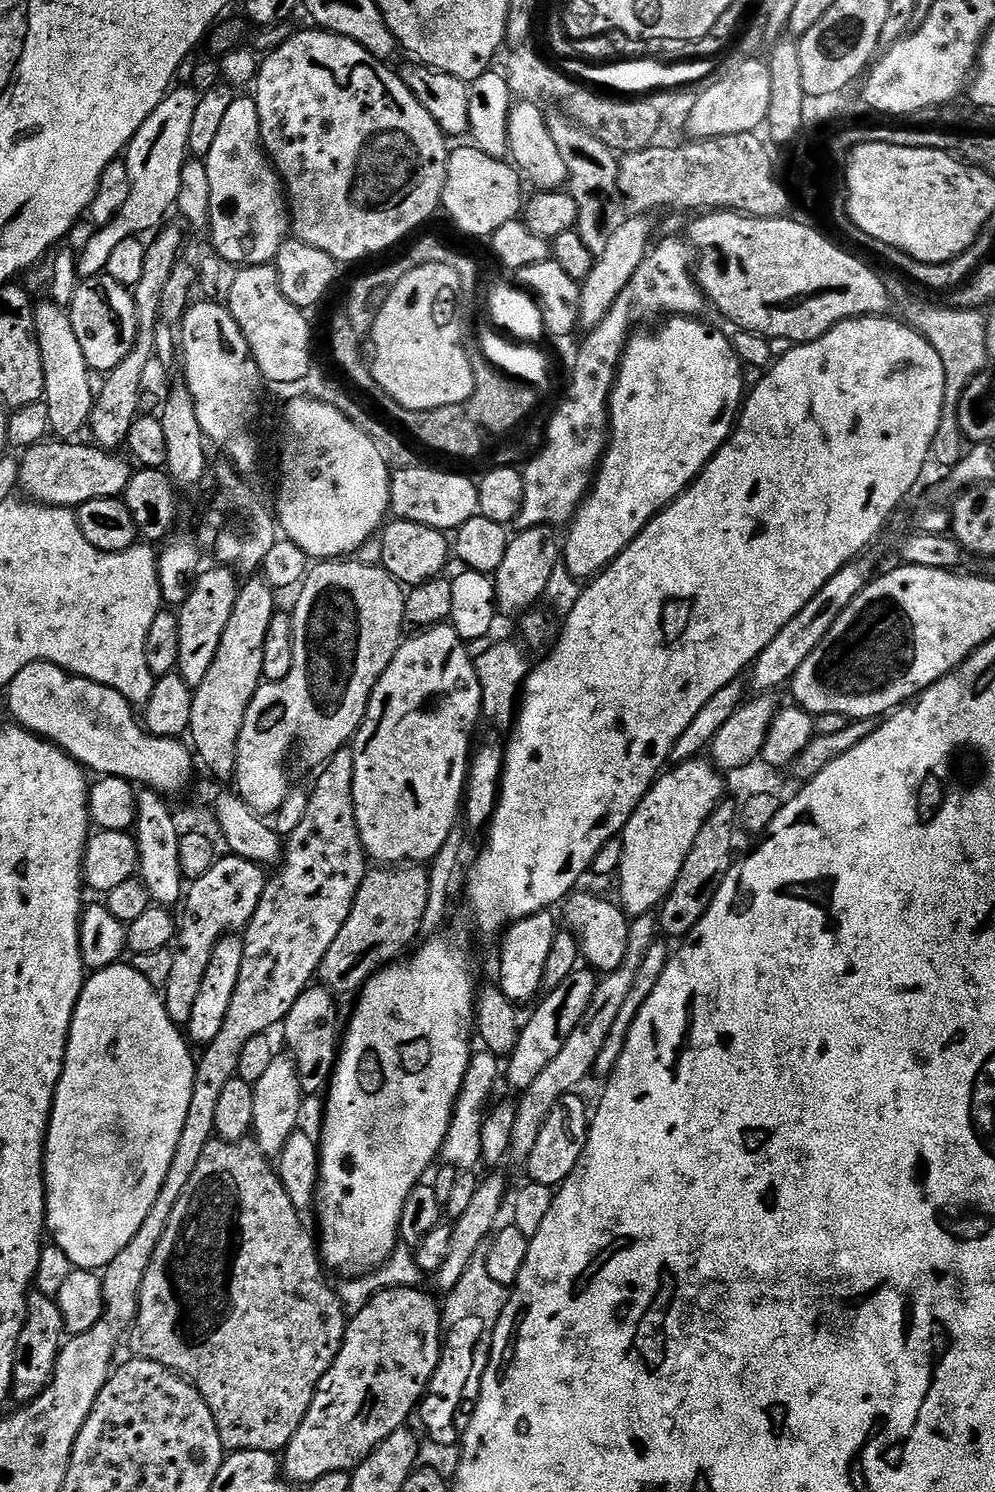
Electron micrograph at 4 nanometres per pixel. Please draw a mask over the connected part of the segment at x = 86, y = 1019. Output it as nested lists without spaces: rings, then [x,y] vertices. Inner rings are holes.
[[[128,962],[112,964],[108,968],[92,972],[85,979],[84,989],[78,998],[78,1006],[74,1010],[74,1018],[70,1022],[64,1069],[54,1094],[52,1116],[48,1119],[48,1139],[44,1141],[46,1228],[50,1233],[51,1243],[60,1247],[66,1258],[70,1258],[73,1268],[107,1268],[110,1262],[114,1262],[114,1258],[118,1258],[118,1254],[122,1254],[130,1238],[138,1234],[146,1214],[150,1214],[150,1206],[154,1206],[158,1190],[162,1190],[162,1182],[166,1182],[170,1162],[174,1162],[174,1150],[178,1150],[178,1138],[182,1138],[182,1126],[186,1126],[186,1113],[190,1111],[190,1094],[194,1094],[196,1073],[196,1060],[191,1050],[193,1051],[185,1033],[170,1018],[170,1014],[166,1014],[164,998],[157,985],[155,988],[138,969],[131,968]]]

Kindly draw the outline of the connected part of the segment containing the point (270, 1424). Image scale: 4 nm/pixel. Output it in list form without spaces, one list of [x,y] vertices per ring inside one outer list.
[[[214,1138],[208,1143],[206,1150],[202,1150],[198,1170],[194,1170],[190,1182],[186,1182],[186,1190],[182,1190],[182,1198],[178,1198],[178,1206],[174,1206],[174,1214],[170,1214],[170,1222],[166,1222],[166,1234],[162,1234],[162,1242],[158,1242],[158,1250],[154,1250],[154,1258],[150,1258],[146,1278],[142,1278],[136,1323],[130,1329],[133,1357],[158,1362],[172,1372],[177,1372],[206,1398],[206,1406],[210,1406],[210,1414],[214,1414],[218,1434],[229,1453],[246,1450],[283,1453],[290,1438],[294,1438],[298,1426],[302,1426],[302,1418],[306,1418],[306,1410],[310,1410],[310,1402],[314,1402],[318,1382],[322,1382],[330,1366],[334,1366],[334,1358],[338,1358],[349,1322],[337,1289],[332,1284],[328,1285],[328,1280],[324,1277],[326,1268],[322,1263],[317,1237],[313,1233],[312,1237],[304,1229],[304,1224],[300,1221],[301,1213],[294,1206],[294,1202],[290,1202],[290,1194],[286,1194],[282,1186],[279,1171],[268,1164],[271,1163],[252,1138],[243,1140]]]

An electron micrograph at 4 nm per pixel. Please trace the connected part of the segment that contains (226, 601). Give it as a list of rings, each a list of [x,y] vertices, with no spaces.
[[[212,566],[209,572],[203,572],[195,577],[188,597],[178,608],[182,634],[182,646],[178,649],[178,671],[180,677],[194,690],[209,673],[210,664],[218,653],[218,644],[225,633],[230,614],[234,611],[235,600],[242,585],[236,573],[230,568]]]

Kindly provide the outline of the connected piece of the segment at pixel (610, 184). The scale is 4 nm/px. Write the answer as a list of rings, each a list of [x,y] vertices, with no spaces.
[[[551,115],[548,119],[548,129],[550,134],[554,134],[554,143],[558,146],[558,151],[562,154],[563,160],[566,161],[568,184],[574,202],[578,206],[580,216],[576,219],[575,232],[579,234],[592,256],[601,256],[610,242],[610,237],[614,235],[614,230],[618,230],[618,226],[622,226],[622,222],[626,218],[626,208],[622,203],[620,187],[618,186],[620,162],[617,153],[613,152],[610,146],[606,146],[606,142],[599,140],[590,130],[581,128],[580,125],[569,120],[565,115]]]

